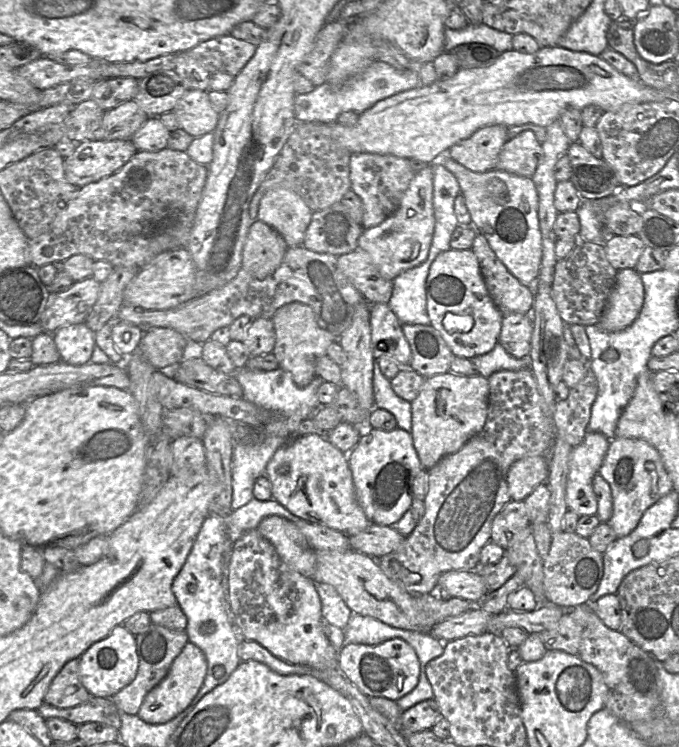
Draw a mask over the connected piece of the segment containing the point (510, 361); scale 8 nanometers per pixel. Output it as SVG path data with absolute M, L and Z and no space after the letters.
M499 342L490 352L470 358L470 360L477 366L480 375L486 378L502 370L519 371L531 369L529 355L523 358L514 358L505 351Z

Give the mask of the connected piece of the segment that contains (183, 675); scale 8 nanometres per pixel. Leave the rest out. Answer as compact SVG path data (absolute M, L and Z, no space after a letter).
M188 642L172 663L167 676L145 696L138 716L150 724L164 724L184 711L199 692L207 673L207 660L195 644Z

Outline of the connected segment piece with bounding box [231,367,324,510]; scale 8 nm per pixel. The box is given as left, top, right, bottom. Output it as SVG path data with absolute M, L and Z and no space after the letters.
M246 367L236 368L233 375L243 389L242 397L257 405L271 415L271 420L260 426L251 428L248 439L240 439L233 448L231 459L232 472L232 509L236 510L246 505L253 497L253 486L256 479L265 474L265 468L274 453L288 441L298 435L295 431L300 422L312 418L322 405L318 399L318 389L324 381L320 376L305 387L298 387L293 381L292 374L281 368L273 371L250 370Z

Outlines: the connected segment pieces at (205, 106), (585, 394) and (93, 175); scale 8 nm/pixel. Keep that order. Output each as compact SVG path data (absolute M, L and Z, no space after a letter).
M188 90L177 102L172 111L181 129L194 138L212 133L218 123L219 115L208 95L208 91Z
M588 366L585 378L570 388L569 395L565 400L556 404L554 425L557 436L572 447L581 444L585 438L597 392L596 377Z
M130 139L127 140L89 140L81 142L71 155L64 159L67 180L78 188L97 182L121 169L137 149Z

